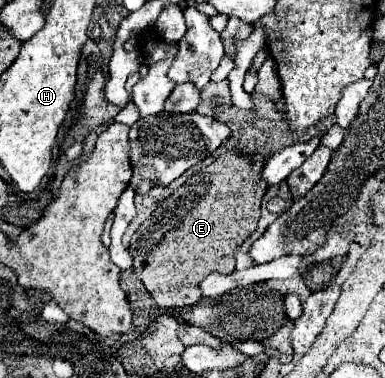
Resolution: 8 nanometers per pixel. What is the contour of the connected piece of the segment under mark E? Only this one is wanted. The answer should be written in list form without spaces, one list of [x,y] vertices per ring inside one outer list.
[[[226,151],[212,165],[196,171],[178,191],[158,203],[156,211],[130,239],[130,255],[134,257],[134,273],[154,297],[158,307],[188,307],[200,301],[200,281],[210,273],[234,271],[234,249],[256,229],[260,217],[260,201],[266,193],[266,183],[260,179],[264,167],[262,155],[242,155]]]

